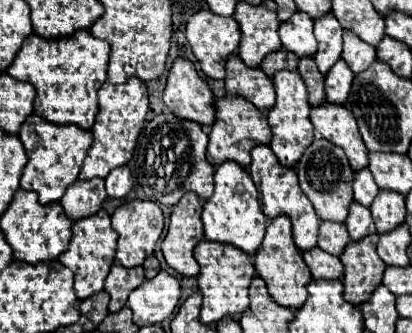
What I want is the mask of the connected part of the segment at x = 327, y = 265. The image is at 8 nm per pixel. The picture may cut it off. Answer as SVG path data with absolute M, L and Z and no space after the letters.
M319 247L309 249L301 255L303 255L303 261L309 267L313 279L341 279L343 265L337 255L331 255Z

